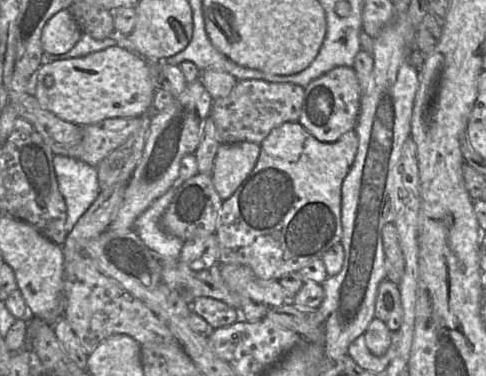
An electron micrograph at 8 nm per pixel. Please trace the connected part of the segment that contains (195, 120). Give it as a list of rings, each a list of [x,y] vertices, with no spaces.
[[[200,78],[187,84],[183,93],[164,111],[152,117],[142,158],[126,182],[123,202],[108,229],[129,231],[136,219],[179,177],[182,159],[195,153],[205,120],[209,117],[213,99]]]

